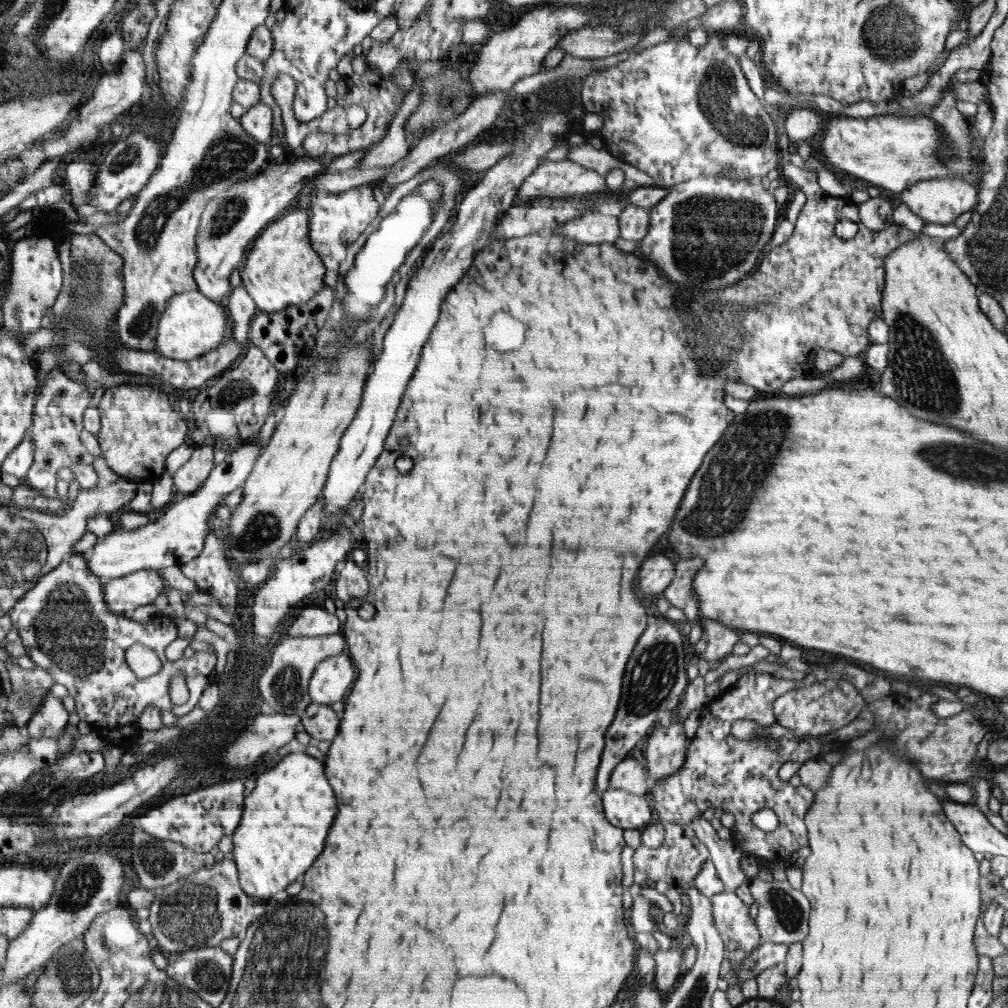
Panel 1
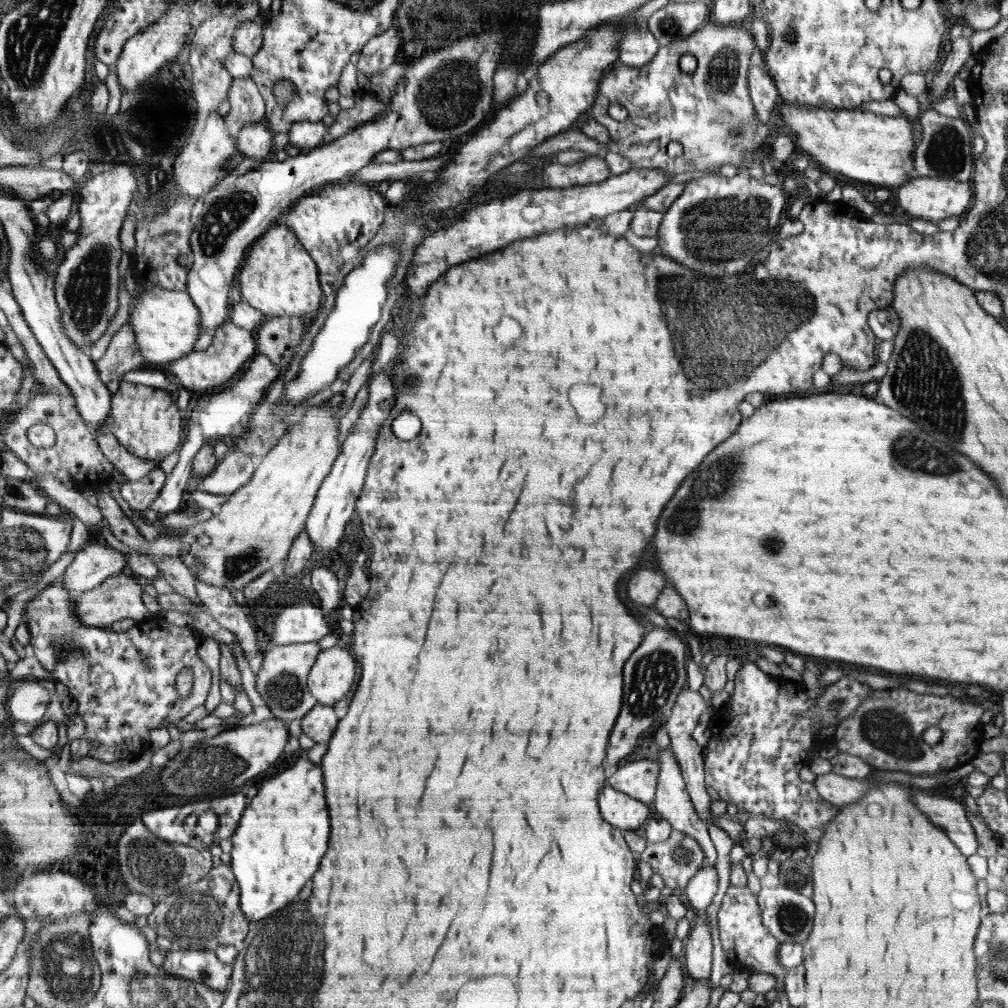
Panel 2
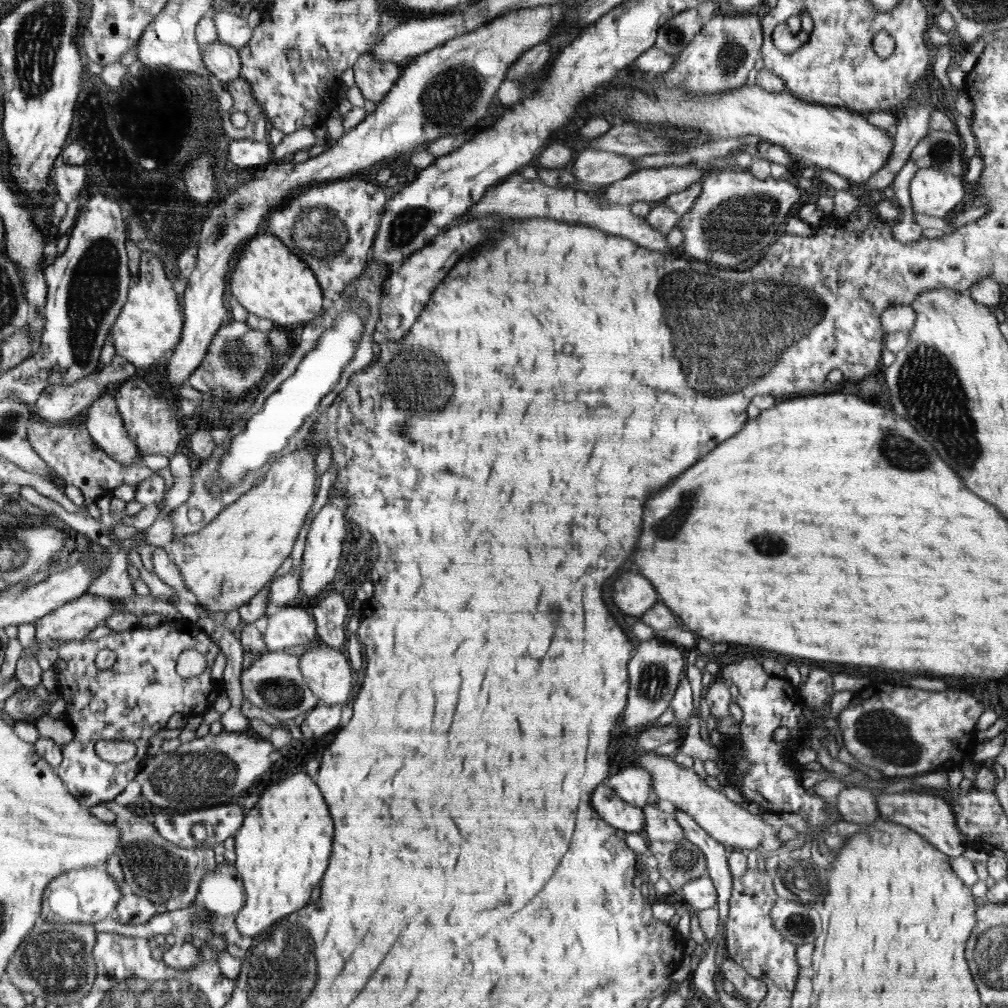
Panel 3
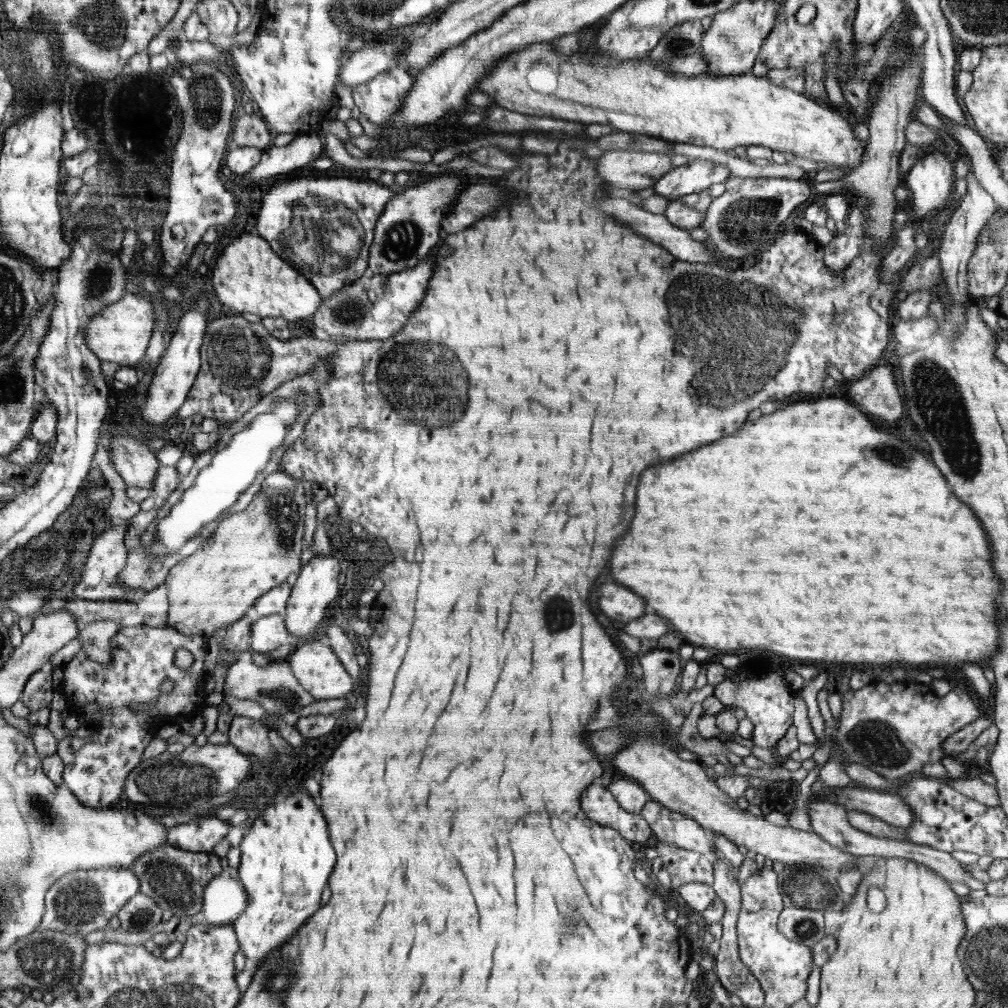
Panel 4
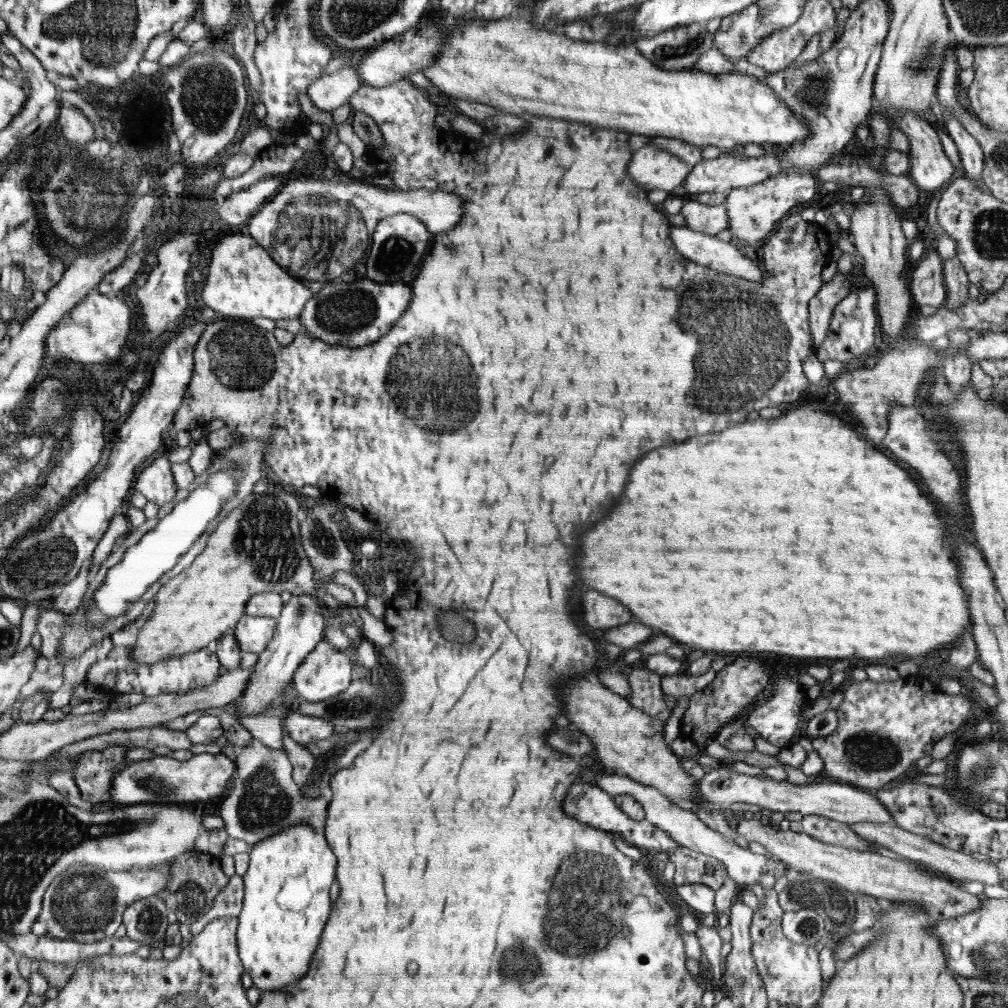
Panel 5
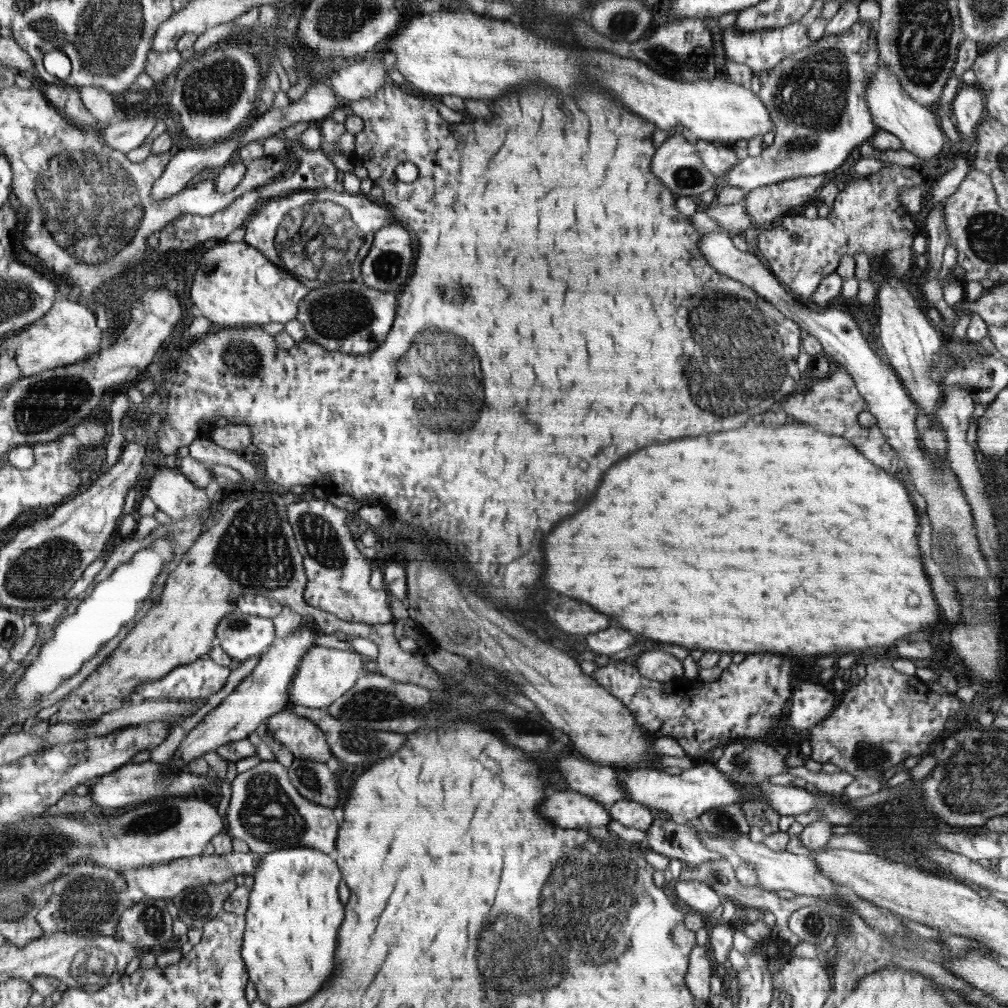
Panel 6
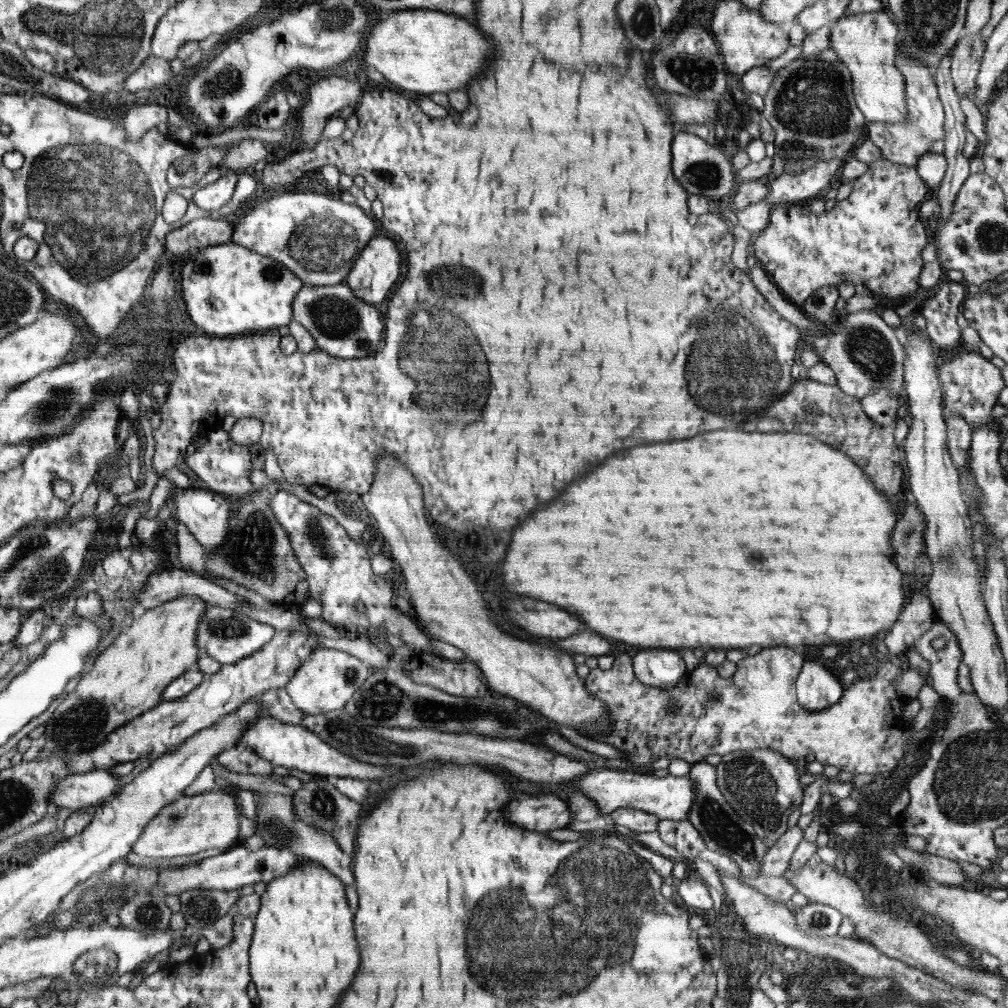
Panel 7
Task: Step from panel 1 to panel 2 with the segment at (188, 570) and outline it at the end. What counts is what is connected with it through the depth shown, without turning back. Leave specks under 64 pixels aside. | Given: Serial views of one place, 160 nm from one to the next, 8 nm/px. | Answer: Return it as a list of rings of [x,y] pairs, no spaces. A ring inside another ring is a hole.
[[[196,579],[195,589],[203,606],[210,610],[214,620],[240,641],[246,660],[258,655],[255,631],[248,623],[244,607],[236,603],[228,587],[217,587]]]

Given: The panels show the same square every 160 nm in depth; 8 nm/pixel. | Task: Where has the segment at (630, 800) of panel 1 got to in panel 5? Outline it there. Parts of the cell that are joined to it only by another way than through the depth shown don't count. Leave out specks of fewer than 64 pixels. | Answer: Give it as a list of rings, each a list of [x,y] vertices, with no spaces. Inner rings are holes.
[[[574,784],[570,788],[564,802],[566,802],[566,808],[564,808],[565,813],[569,814],[572,818],[580,820],[580,822],[592,828],[613,832],[617,834],[619,838],[628,841],[639,849],[668,853],[680,847],[675,840],[671,839],[671,836],[667,832],[660,830],[657,825],[648,822],[645,818],[642,821],[632,820],[627,814],[624,814],[624,812],[620,810],[620,807],[614,802],[610,794],[606,794],[604,790],[600,790],[600,788],[594,784]]]

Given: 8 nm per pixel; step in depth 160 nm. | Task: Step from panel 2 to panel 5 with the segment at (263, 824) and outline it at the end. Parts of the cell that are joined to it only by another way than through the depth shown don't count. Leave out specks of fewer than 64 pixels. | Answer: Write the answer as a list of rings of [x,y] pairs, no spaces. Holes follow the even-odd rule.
[[[298,823],[290,825],[283,831],[274,833],[264,840],[260,840],[256,844],[250,846],[249,850],[249,865],[247,871],[242,875],[244,888],[243,910],[238,916],[238,948],[239,957],[242,959],[245,972],[250,974],[252,982],[258,988],[264,991],[273,991],[276,989],[286,989],[294,985],[302,977],[306,977],[310,970],[311,958],[314,957],[315,950],[318,949],[319,942],[322,940],[324,930],[327,928],[326,924],[330,920],[332,914],[332,900],[330,900],[330,886],[334,884],[334,874],[336,874],[336,855],[329,847],[325,833],[315,829],[310,823]]]

